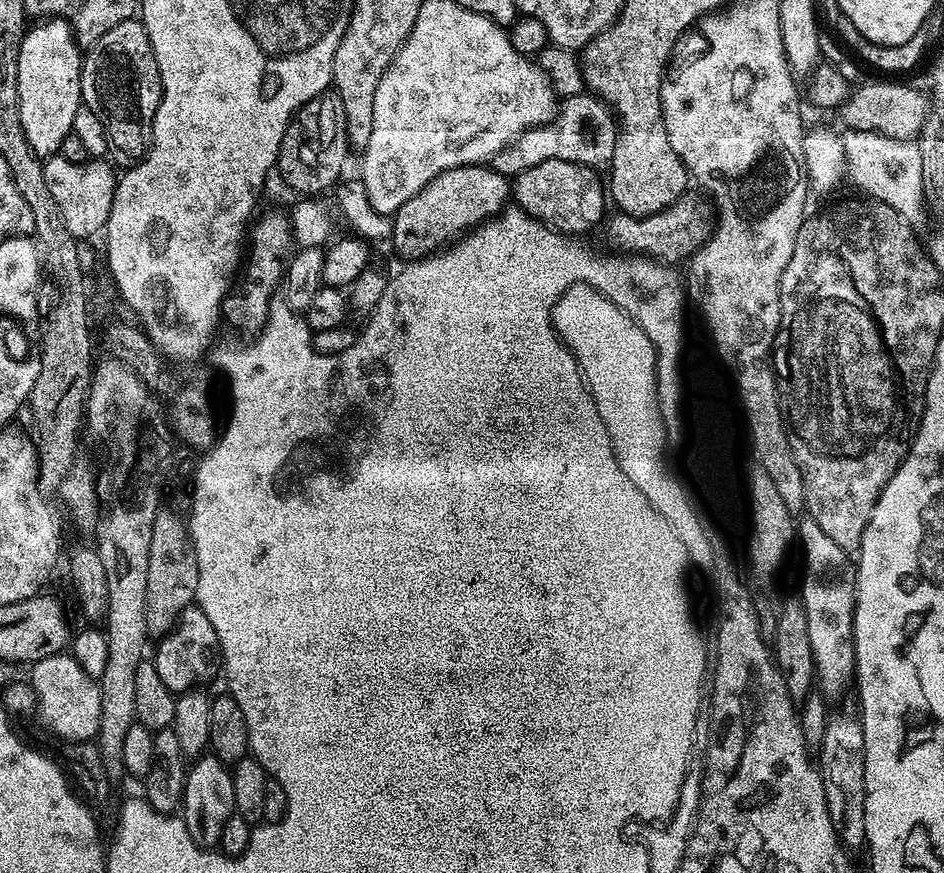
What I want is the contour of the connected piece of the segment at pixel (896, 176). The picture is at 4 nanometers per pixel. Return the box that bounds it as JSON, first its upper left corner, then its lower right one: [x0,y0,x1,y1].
[843,132,926,226]

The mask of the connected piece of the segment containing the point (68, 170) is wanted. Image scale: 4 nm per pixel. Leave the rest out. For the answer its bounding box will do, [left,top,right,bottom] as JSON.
[43,154,118,238]

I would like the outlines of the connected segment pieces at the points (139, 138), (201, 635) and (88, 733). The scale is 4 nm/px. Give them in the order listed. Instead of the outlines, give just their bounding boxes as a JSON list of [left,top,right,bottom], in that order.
[[80,19,160,166],[154,606,221,694],[30,654,102,742]]

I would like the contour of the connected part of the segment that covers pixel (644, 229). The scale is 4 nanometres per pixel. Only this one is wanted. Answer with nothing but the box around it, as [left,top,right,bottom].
[604,194,714,266]

